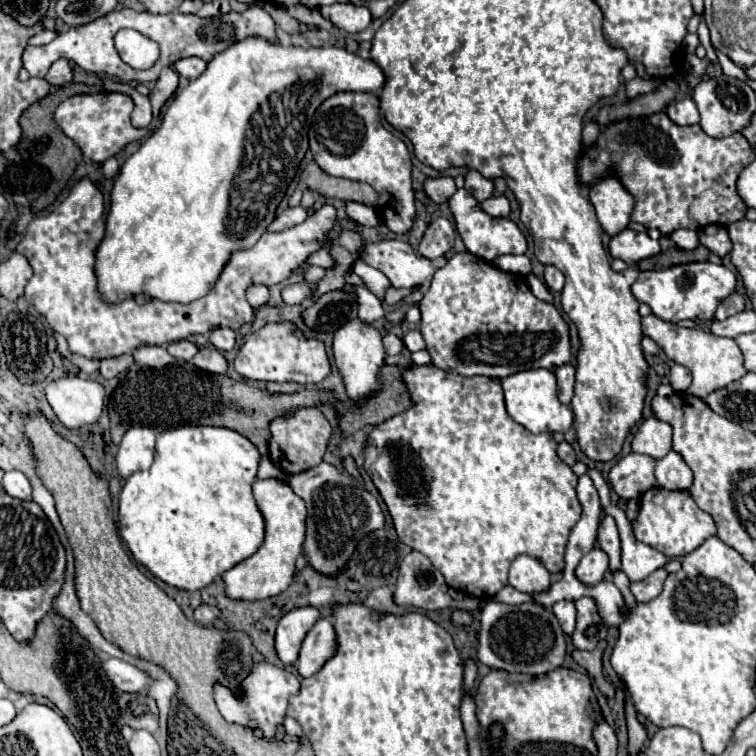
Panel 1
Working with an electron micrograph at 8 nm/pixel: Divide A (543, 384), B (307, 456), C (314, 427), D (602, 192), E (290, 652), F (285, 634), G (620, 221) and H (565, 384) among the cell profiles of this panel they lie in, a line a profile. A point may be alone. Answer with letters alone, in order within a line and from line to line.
A
B C
D G
E F
H

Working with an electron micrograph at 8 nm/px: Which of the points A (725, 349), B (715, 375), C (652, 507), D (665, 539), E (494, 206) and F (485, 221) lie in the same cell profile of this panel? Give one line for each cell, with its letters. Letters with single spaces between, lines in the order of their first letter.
A B
C D
E
F

